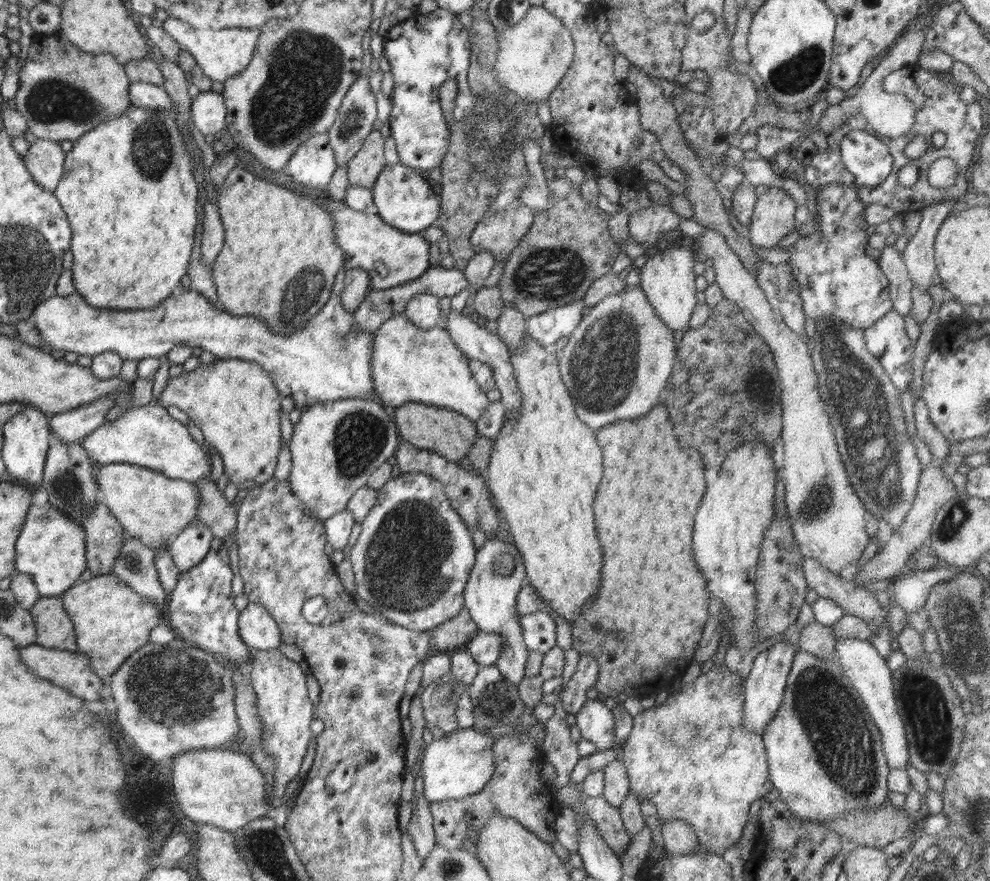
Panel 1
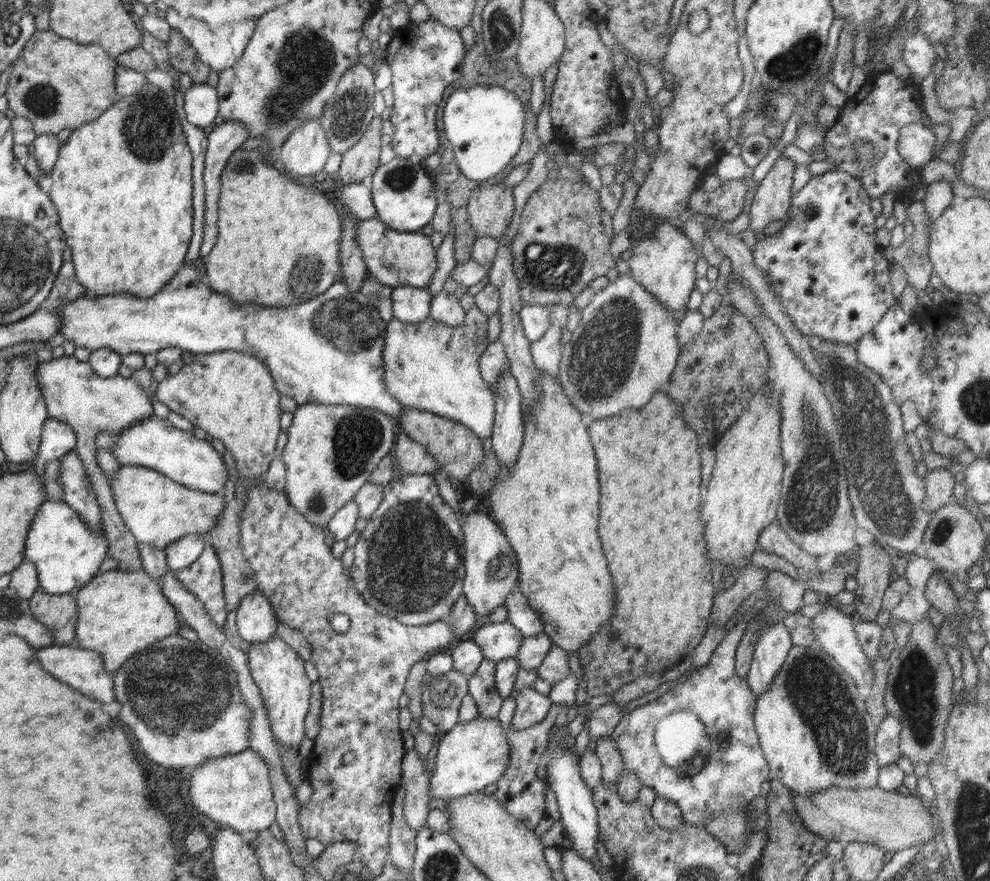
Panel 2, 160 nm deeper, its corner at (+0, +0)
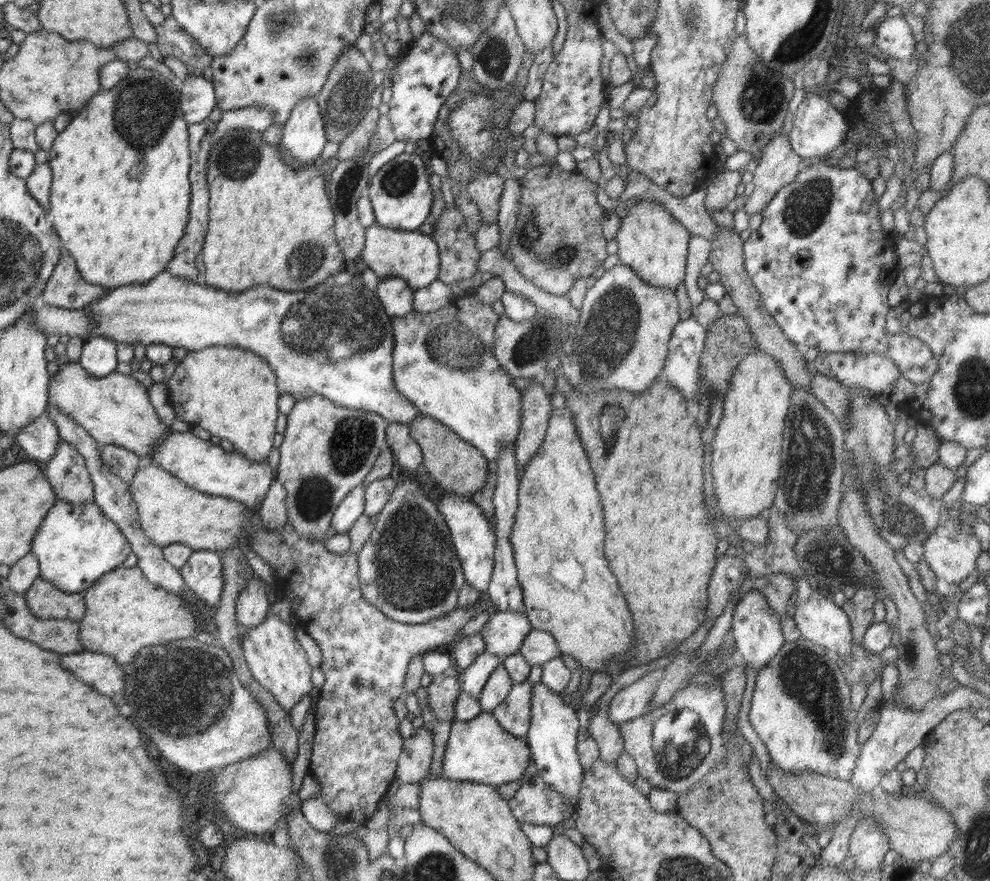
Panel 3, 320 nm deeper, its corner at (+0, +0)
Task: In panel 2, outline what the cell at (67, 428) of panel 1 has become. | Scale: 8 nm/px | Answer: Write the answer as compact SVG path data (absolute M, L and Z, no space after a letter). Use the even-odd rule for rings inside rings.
M48 417L43 424L38 450L39 464L50 463L73 451L77 446L74 428L65 422Z

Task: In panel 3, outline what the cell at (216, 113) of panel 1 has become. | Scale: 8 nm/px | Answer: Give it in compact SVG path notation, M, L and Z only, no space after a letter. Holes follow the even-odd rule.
M202 75L188 76L179 83L181 110L188 124L196 124L216 113L216 94L213 84Z

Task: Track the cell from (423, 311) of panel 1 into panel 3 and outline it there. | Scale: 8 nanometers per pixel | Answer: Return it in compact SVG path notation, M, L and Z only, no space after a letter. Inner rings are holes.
M400 277L379 279L375 293L382 303L385 313L393 317L401 317L414 311L412 306L414 289Z

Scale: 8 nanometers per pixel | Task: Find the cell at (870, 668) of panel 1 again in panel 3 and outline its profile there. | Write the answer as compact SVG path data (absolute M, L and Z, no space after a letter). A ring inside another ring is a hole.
M816 590L809 600L797 602L799 606L791 609L791 617L796 621L801 636L825 649L834 650L839 658L847 657L852 646L851 622L848 615L830 599L820 596Z

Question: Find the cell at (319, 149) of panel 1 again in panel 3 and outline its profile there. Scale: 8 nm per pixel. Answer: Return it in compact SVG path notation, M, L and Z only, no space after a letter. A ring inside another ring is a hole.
M315 98L300 100L283 125L279 148L288 150L302 165L314 164L328 141Z

